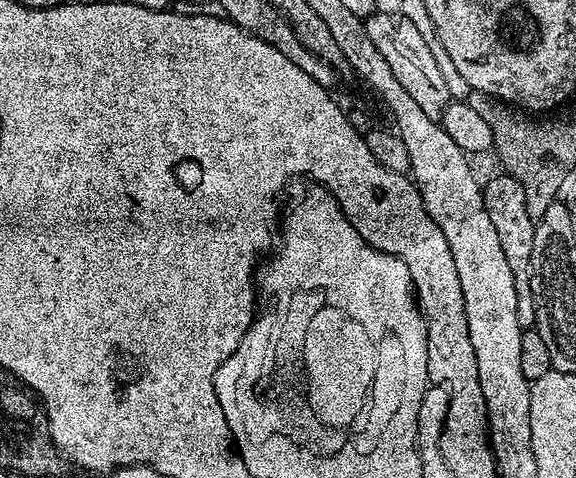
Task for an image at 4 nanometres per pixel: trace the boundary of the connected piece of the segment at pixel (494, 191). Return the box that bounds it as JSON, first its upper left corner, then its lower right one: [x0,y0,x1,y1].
[483,172,537,330]

